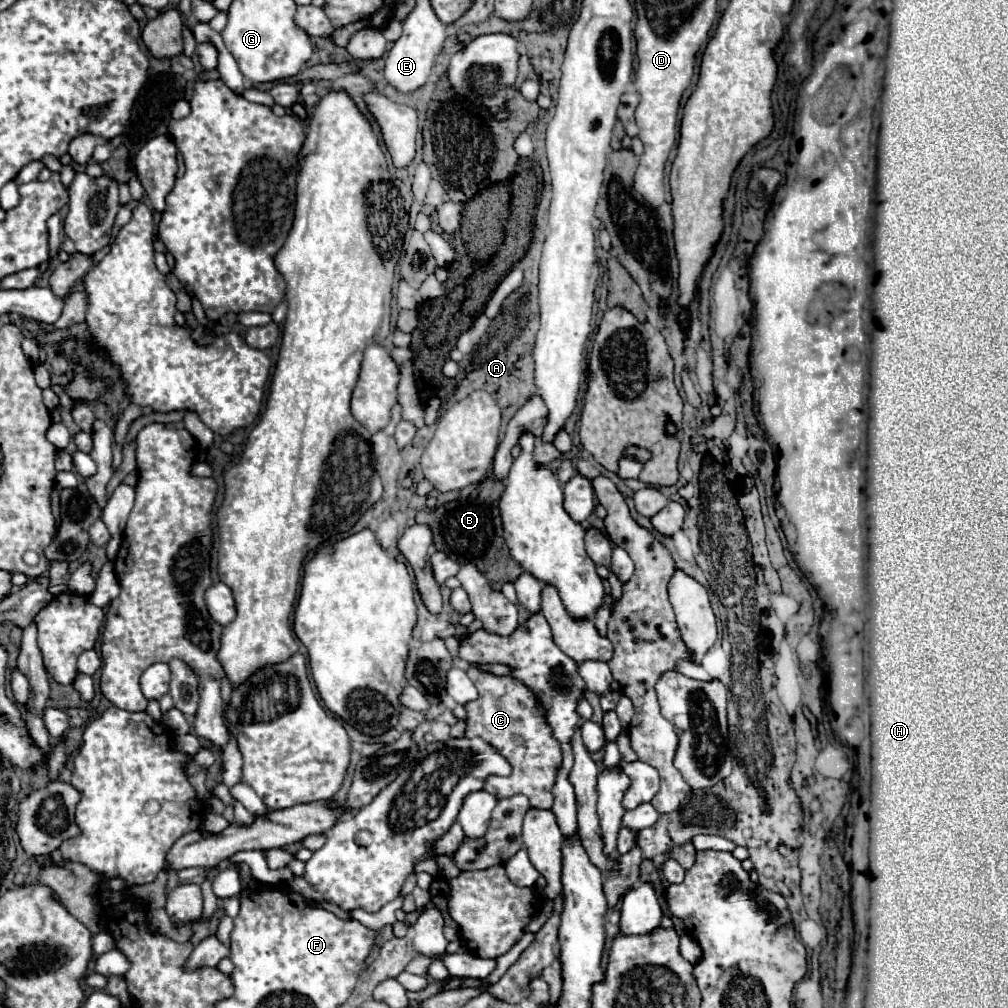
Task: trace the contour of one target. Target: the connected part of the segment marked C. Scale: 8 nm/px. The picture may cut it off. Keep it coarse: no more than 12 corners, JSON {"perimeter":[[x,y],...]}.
{"perimeter":[[468,675],[466,737],[512,765],[498,799],[550,809],[562,751],[534,693],[512,677]]}

